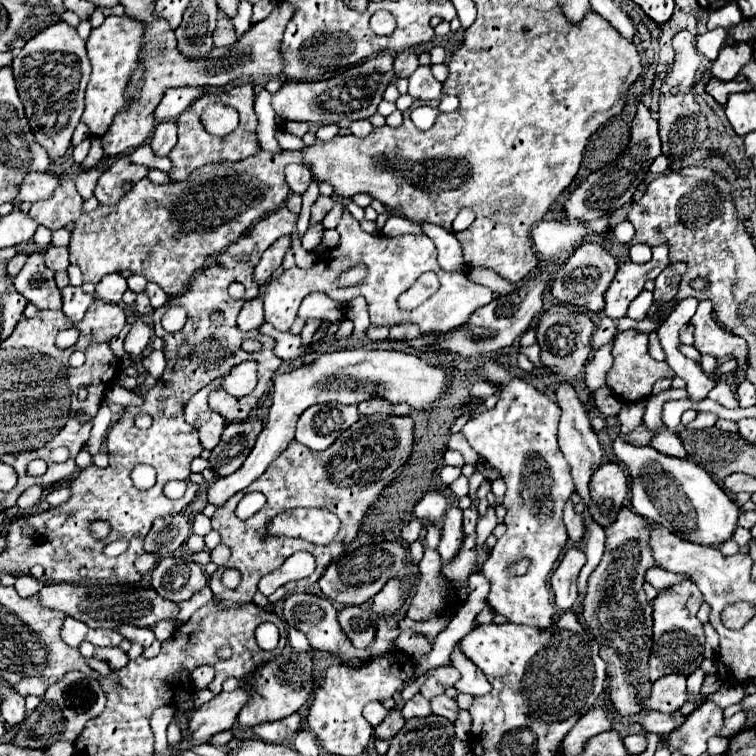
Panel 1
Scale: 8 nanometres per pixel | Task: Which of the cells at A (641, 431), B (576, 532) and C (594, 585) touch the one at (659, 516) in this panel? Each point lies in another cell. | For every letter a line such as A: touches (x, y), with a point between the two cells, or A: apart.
A: touches (631, 443)
B: apart
C: touches (640, 515)

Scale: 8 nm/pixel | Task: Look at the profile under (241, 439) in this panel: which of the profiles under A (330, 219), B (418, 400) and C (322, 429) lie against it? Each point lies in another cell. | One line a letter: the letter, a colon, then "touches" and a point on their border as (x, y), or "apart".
A: apart
B: touches (247, 455)
C: apart

